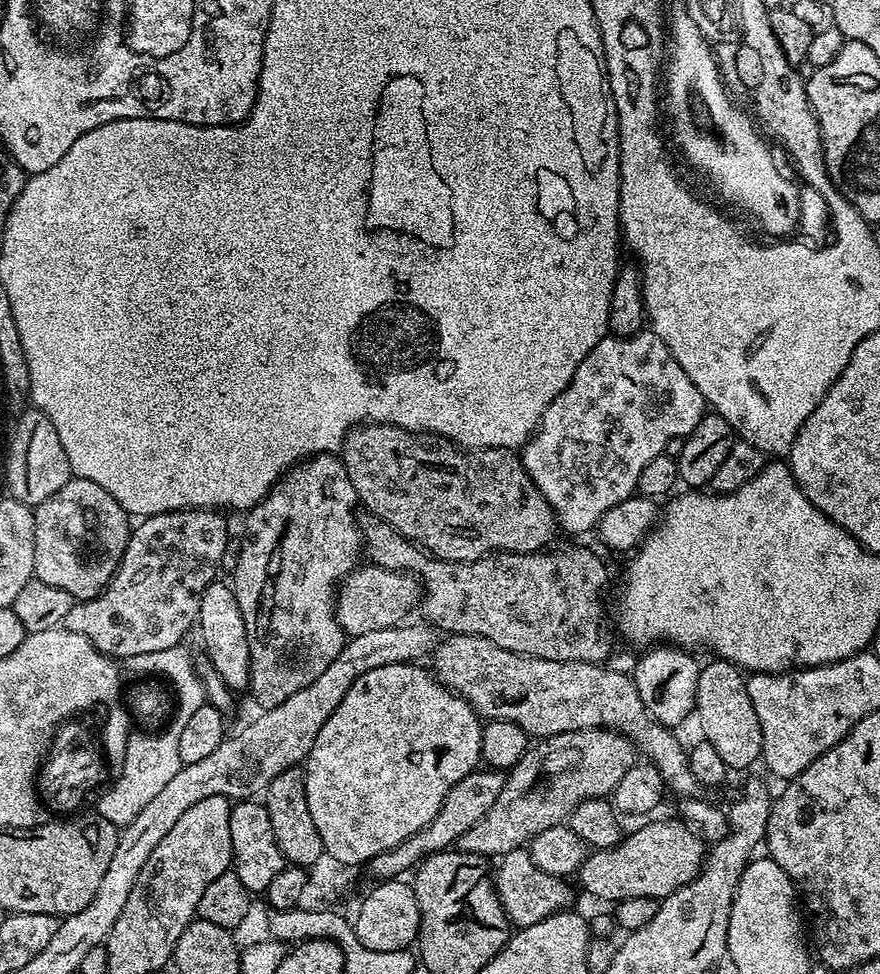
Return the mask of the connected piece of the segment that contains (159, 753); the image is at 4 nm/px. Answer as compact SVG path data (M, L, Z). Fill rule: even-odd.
M181 646L170 650L158 650L154 654L138 654L126 662L126 668L132 672L157 672L158 675L165 676L176 687L174 700L177 705L180 703L180 709L178 707L175 709L174 715L160 732L161 736L148 734L145 740L129 739L124 764L118 769L117 776L120 777L108 789L105 787L99 793L100 801L94 808L95 815L106 818L106 822L117 826L134 822L134 818L170 783L170 778L174 778L174 774L178 774L178 770L182 767L178 754L178 738L182 738L182 730L186 722L190 722L194 710L198 710L206 703L204 683L200 681L197 665L195 663L192 665L192 656L186 649L187 647Z

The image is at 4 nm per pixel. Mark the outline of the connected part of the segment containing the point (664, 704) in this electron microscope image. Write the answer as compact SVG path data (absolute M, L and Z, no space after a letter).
M656 646L645 652L648 653L637 662L634 671L636 689L652 718L663 728L674 730L682 718L695 713L696 683L702 667L701 661L696 661L691 651L675 646Z

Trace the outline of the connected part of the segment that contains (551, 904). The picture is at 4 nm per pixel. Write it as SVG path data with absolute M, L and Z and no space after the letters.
M527 847L515 848L499 857L497 866L494 868L494 883L496 896L508 915L509 925L517 929L526 926L534 926L534 922L542 922L544 918L550 918L556 912L571 909L572 888L567 879L546 874L546 870L538 870L538 866L532 860L532 853Z

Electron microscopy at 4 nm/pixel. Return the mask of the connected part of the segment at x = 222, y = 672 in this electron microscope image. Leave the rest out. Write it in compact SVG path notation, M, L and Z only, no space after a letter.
M213 582L206 586L206 594L202 594L202 606L198 606L198 633L204 643L207 663L226 682L233 693L240 694L248 688L250 674L250 642L246 642L246 622L242 622L242 610L238 606L235 588L227 583Z

